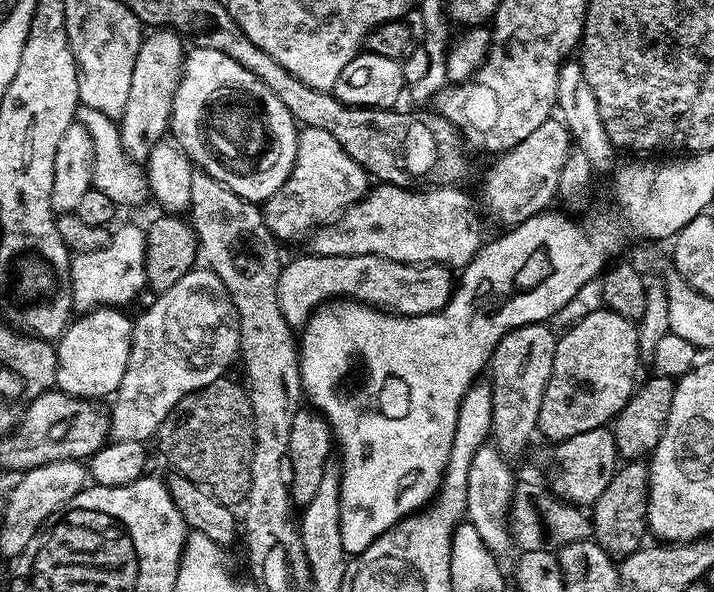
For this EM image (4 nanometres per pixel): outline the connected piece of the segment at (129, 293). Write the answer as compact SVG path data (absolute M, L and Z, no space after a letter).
M124 224L117 232L108 237L108 244L102 250L93 252L77 252L72 256L70 266L70 282L72 283L72 307L81 313L91 312L101 306L128 306L132 299L146 288L147 270L144 259L147 257L147 238L145 229L136 224Z

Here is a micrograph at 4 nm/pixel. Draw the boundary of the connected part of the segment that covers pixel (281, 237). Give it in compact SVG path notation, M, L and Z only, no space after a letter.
M304 128L299 137L300 145L290 178L286 178L284 185L262 208L266 226L280 242L296 240L332 223L344 209L363 199L370 189L370 177L364 167L354 162L354 158L334 142L334 137L326 134L326 130Z

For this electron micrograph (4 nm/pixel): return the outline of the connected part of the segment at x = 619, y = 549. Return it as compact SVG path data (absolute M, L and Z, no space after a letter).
M629 460L617 467L610 486L591 505L590 519L594 539L606 554L623 558L634 554L645 543L646 521L648 518L648 465L644 460Z

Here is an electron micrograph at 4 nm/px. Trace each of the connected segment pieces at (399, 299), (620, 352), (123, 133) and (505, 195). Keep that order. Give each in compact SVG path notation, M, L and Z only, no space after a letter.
M309 254L283 265L278 278L278 302L291 326L307 324L308 317L325 302L337 298L359 300L395 315L425 316L443 311L454 296L454 274L447 265L408 264L393 259L358 254L328 257Z
M597 308L597 312L586 313L565 336L557 339L554 370L550 370L550 382L546 382L546 394L542 394L542 410L538 410L539 435L549 436L552 442L611 425L637 387L636 367L642 363L639 327L609 308Z
M168 26L149 32L152 33L141 39L138 58L134 58L130 95L126 97L126 110L118 118L122 146L127 150L128 157L137 162L147 161L150 150L169 131L174 94L178 90L186 55L181 33Z
M551 118L542 123L538 130L527 135L522 142L519 142L507 152L501 152L495 157L492 169L484 176L484 181L480 184L480 200L484 203L483 211L493 216L500 226L515 226L526 222L532 216L537 216L539 212L545 211L548 204L553 199L557 199L559 190L559 175L562 174L563 166L567 162L570 153L573 151L574 141L567 124L563 119Z

